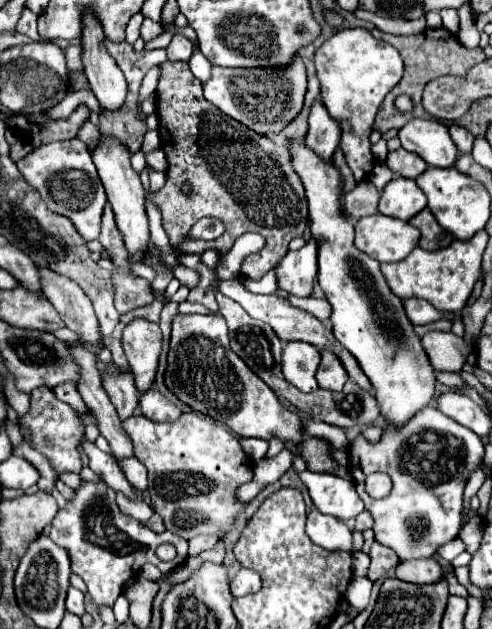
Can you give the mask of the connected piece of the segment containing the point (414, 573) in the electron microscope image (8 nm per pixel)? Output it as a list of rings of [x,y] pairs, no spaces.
[[[433,558],[423,560],[407,560],[397,566],[397,578],[411,584],[431,584],[443,578],[441,566]]]

